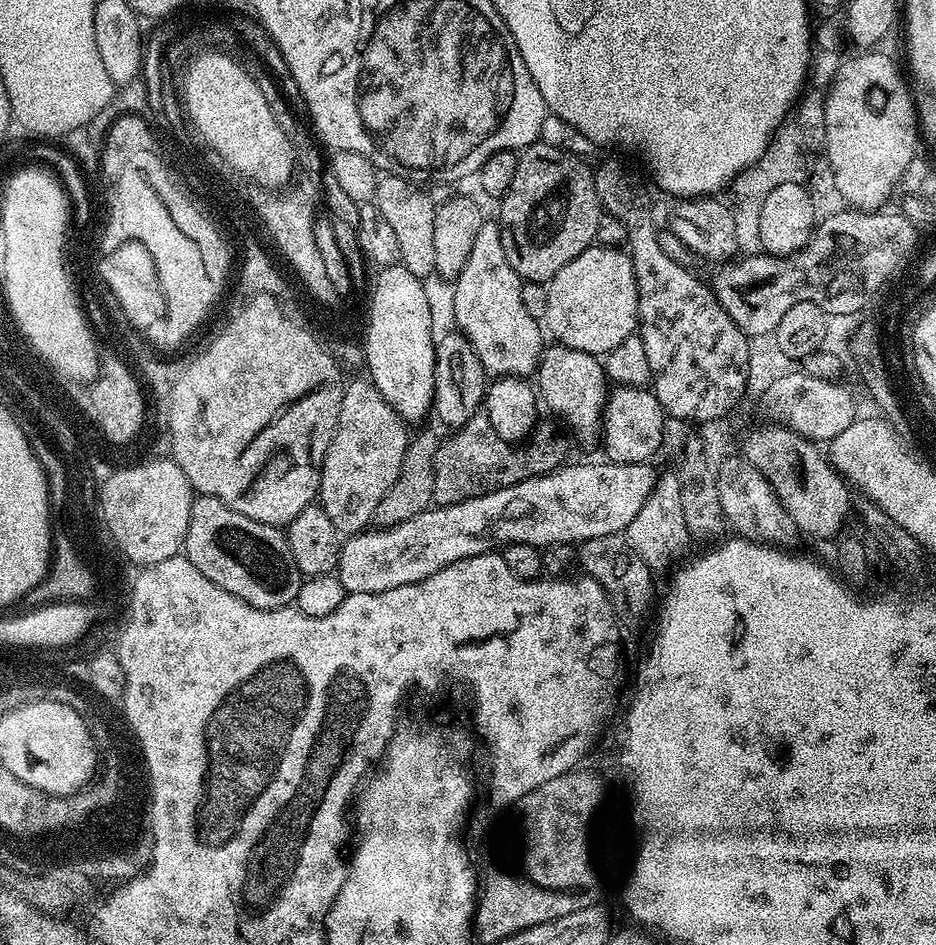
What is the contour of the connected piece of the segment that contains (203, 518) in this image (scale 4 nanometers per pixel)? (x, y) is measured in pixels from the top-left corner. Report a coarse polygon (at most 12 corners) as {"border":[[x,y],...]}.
{"border":[[197,495],[182,549],[214,586],[286,608],[301,574],[279,527]]}

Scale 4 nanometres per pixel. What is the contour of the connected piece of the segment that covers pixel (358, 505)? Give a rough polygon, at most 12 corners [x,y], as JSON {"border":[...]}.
{"border":[[371,379],[344,384],[318,503],[365,531],[394,486],[409,425]]}

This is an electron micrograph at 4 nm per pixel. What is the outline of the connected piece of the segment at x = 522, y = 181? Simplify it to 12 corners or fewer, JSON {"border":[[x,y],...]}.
{"border":[[541,142],[499,201],[506,262],[547,285],[593,247],[593,169]]}

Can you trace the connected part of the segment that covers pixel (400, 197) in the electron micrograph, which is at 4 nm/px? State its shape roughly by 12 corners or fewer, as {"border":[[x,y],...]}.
{"border":[[381,175],[374,201],[410,274],[436,270],[436,203],[421,185]]}

